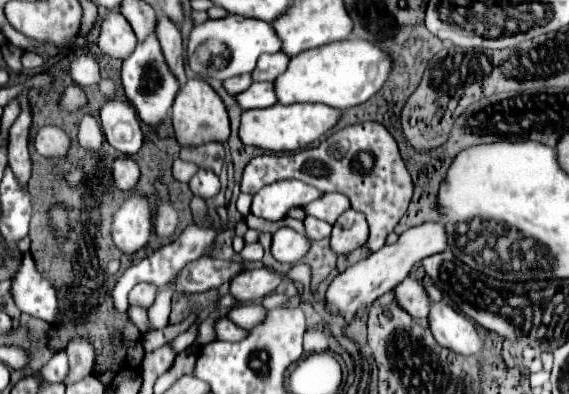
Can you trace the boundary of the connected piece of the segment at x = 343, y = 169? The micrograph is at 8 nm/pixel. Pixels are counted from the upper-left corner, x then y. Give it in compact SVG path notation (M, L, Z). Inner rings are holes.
M360 122L360 124L344 126L336 132L332 132L326 140L322 140L322 144L318 148L306 148L306 150L290 152L290 154L262 154L262 156L256 156L244 168L240 190L248 192L248 194L256 194L266 184L286 180L286 178L302 180L302 182L306 182L306 184L310 184L310 186L314 186L322 192L342 192L342 194L346 194L352 202L352 208L362 212L368 220L370 236L368 236L366 246L372 252L384 246L386 236L394 230L394 226L404 216L404 212L410 204L410 198L412 198L412 190L414 190L410 172L406 170L406 164L400 156L400 150L398 150L398 144L396 144L394 136L382 124L376 124L376 122Z

